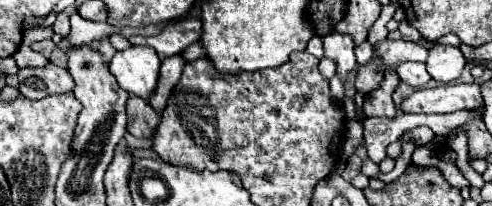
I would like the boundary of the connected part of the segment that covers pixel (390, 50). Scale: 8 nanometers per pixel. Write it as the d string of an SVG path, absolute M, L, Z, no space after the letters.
M384 39L374 47L374 53L376 55L368 63L358 65L354 87L360 93L370 93L370 91L378 89L380 83L384 81L386 73L390 69L396 71L400 63L406 61L425 62L429 50L420 43L404 41L404 39L394 41Z

